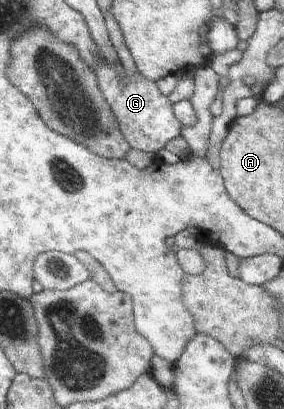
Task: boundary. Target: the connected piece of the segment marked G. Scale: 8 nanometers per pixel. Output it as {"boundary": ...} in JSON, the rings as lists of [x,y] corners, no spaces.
{"boundary":[[[105,58],[97,64],[95,75],[102,96],[115,116],[119,131],[132,149],[156,155],[170,140],[181,136],[182,124],[173,113],[169,95],[163,94],[156,82],[148,80],[140,73],[119,77]]]}

